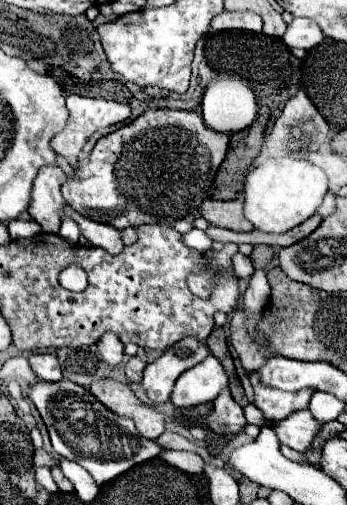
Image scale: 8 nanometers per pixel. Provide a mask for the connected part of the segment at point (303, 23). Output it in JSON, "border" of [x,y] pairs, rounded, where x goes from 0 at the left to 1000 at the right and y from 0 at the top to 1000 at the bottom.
{"border":[[[847,36],[830,48],[824,67],[813,71],[813,79],[836,91],[836,95],[870,95],[870,99],[893,99],[905,91],[916,91],[934,79],[934,67],[922,59],[922,51],[911,44],[899,44],[893,36]]]}

